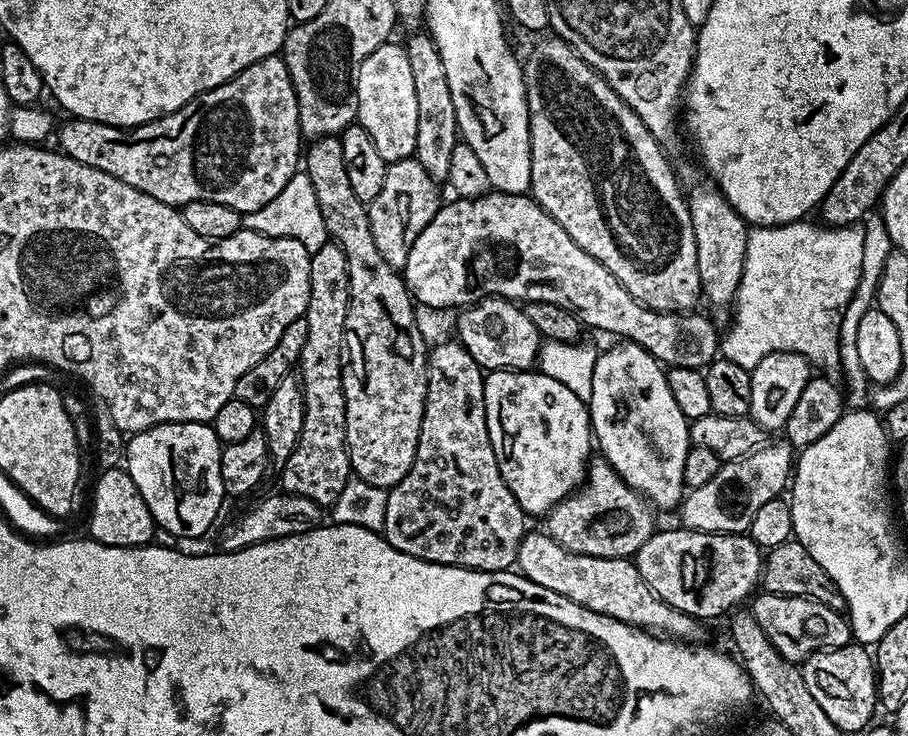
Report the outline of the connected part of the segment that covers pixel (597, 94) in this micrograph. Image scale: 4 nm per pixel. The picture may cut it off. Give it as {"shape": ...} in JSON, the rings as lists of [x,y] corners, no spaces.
{"shape":[[[559,38],[551,39],[534,45],[528,60],[526,58],[523,61],[529,106],[530,142],[532,143],[530,187],[532,199],[546,210],[546,214],[550,214],[550,218],[554,218],[554,222],[558,222],[558,226],[562,226],[562,230],[566,230],[566,234],[570,234],[570,238],[574,238],[574,242],[578,242],[578,246],[582,246],[582,250],[586,250],[586,254],[590,254],[590,258],[602,262],[602,266],[606,266],[606,270],[610,270],[610,274],[614,274],[614,278],[618,278],[623,288],[644,307],[652,308],[656,312],[691,313],[695,309],[692,307],[698,302],[701,303],[702,300],[698,274],[698,246],[694,242],[694,222],[690,218],[687,199],[682,195],[682,188],[680,192],[676,176],[672,173],[667,158],[664,157],[665,149],[656,141],[654,134],[646,130],[642,118],[638,118],[638,114],[634,114],[634,110],[630,110],[627,102],[608,85],[606,78],[602,78],[602,74],[592,69],[566,41]]]}

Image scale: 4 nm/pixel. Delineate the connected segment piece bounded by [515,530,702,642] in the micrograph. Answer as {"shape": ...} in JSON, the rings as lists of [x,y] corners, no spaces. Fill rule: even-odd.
{"shape":[[[540,530],[524,535],[518,546],[515,567],[530,582],[546,586],[546,590],[554,590],[554,594],[562,594],[562,598],[578,602],[578,606],[586,606],[603,616],[618,618],[618,622],[626,622],[634,628],[643,628],[645,632],[677,642],[699,641],[696,639],[700,636],[701,621],[662,602],[662,598],[658,598],[658,594],[654,594],[654,590],[642,582],[642,574],[638,574],[631,559],[574,554],[554,542],[547,531]]]}

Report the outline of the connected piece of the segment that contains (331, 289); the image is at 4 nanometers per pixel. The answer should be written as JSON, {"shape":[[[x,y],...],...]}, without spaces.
{"shape":[[[335,242],[321,246],[311,253],[310,298],[304,311],[310,331],[306,334],[306,346],[298,365],[298,379],[304,386],[306,422],[302,422],[302,438],[294,454],[279,469],[279,486],[285,493],[301,495],[321,506],[335,504],[342,486],[350,479],[348,443],[346,442],[346,402],[344,401],[344,327],[350,298],[350,274],[347,256]]]}

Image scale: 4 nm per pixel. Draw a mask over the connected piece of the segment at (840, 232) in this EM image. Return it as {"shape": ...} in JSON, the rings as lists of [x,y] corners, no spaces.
{"shape":[[[803,223],[756,226],[749,231],[734,311],[727,325],[728,333],[723,333],[718,348],[723,359],[738,362],[738,366],[749,370],[775,352],[797,352],[817,369],[824,368],[823,375],[840,386],[844,384],[844,374],[839,360],[839,327],[862,274],[864,229],[860,224],[834,228]]]}

